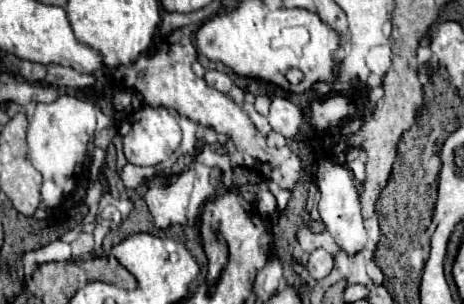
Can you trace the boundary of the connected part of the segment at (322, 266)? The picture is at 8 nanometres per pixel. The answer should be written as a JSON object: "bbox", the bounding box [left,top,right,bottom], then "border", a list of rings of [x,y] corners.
{"bbox":[307,249,333,279],"border":[[[315,249],[309,255],[309,263],[307,263],[307,271],[313,279],[325,279],[333,269],[333,255],[327,253],[325,249]]]}

